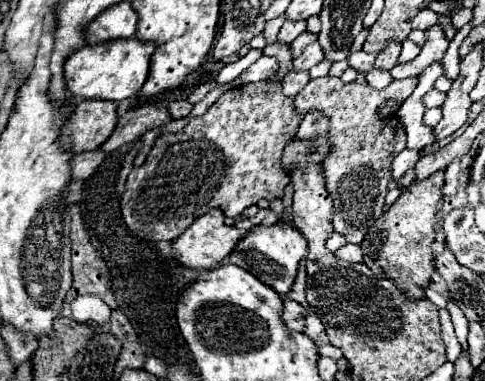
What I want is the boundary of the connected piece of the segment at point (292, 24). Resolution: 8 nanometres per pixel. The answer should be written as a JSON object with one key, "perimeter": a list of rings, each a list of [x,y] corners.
{"perimeter":[[[284,21],[282,29],[278,33],[278,43],[290,45],[304,31],[306,31],[306,23],[304,21]]]}

